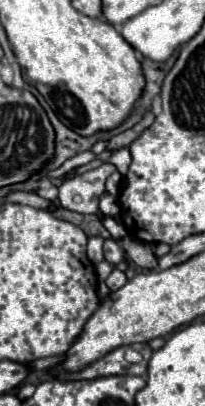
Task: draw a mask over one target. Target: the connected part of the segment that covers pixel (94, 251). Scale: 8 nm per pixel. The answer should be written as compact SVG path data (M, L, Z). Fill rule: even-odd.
M91 236L89 238L89 244L87 244L87 256L93 264L99 264L103 262L103 238L101 236Z

